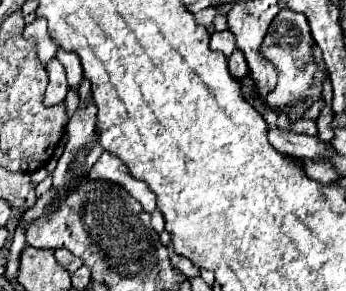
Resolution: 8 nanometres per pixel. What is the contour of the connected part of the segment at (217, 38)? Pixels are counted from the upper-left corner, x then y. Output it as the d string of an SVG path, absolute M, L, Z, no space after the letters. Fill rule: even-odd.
M224 30L224 32L216 32L212 34L212 40L210 40L210 48L212 50L220 50L224 52L224 56L230 56L236 48L236 40L232 36L230 30Z

